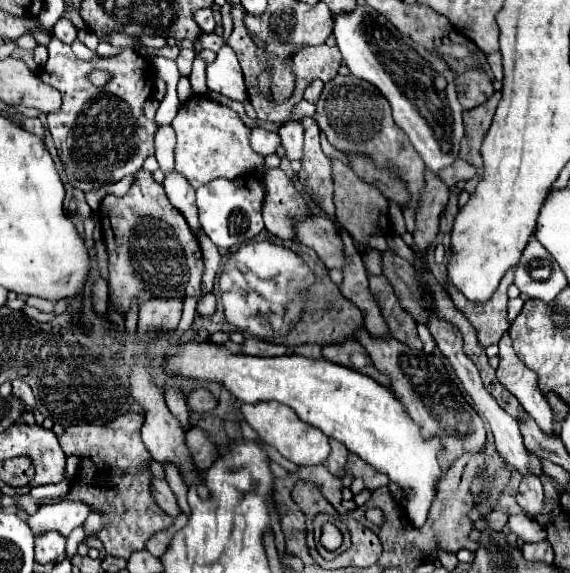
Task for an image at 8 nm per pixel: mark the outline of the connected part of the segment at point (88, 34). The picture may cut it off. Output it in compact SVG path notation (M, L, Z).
M88 29L79 30L77 34L77 38L91 50L96 50L97 46L100 43L98 37Z

